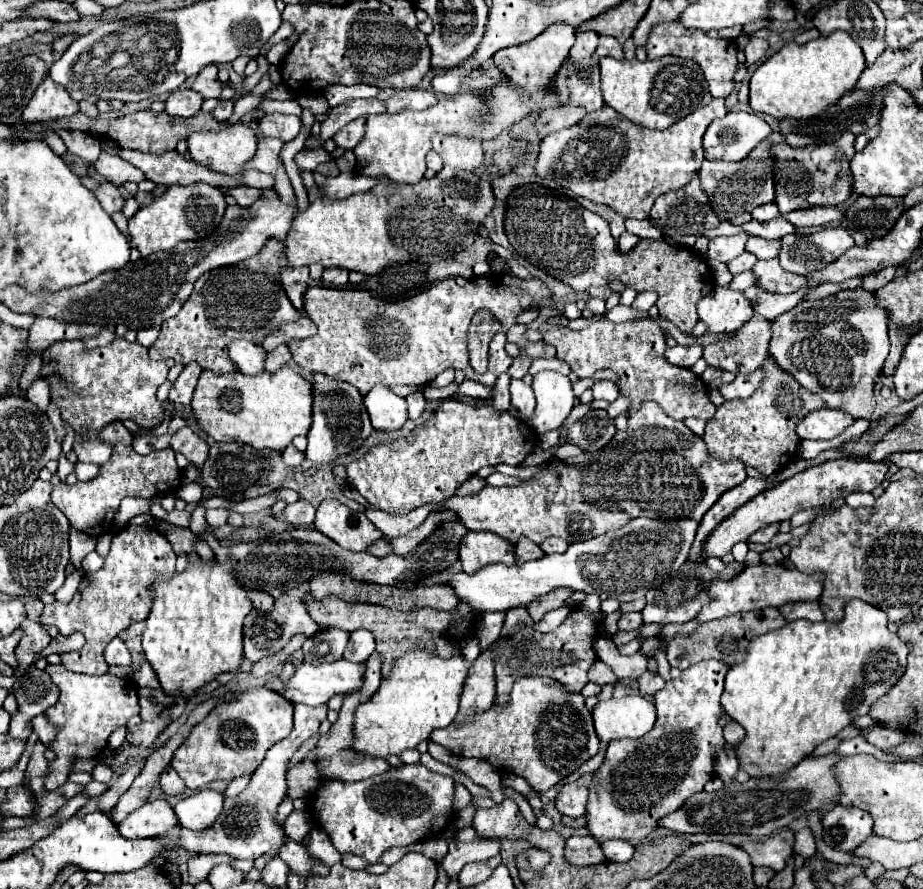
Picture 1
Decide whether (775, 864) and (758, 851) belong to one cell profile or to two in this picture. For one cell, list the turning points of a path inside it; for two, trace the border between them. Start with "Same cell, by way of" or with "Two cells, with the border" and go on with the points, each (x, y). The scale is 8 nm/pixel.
Same cell, by way of (768, 855)

